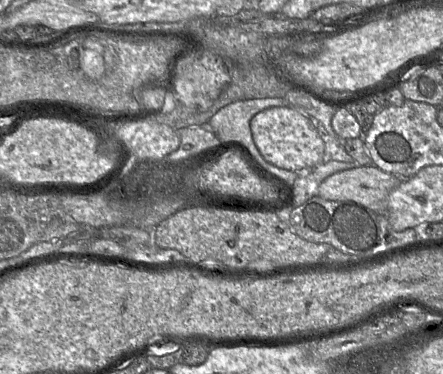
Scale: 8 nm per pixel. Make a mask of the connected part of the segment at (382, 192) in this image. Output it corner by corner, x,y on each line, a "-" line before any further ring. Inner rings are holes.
373,164
360,166
327,177
317,196
329,201
353,202
376,214
387,214
389,194
401,181

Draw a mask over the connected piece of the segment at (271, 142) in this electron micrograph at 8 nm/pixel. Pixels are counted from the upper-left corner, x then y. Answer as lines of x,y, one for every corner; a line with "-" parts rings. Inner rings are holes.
271,107
250,121
252,139
262,157
285,170
311,170
324,161
325,143
310,119
290,107

